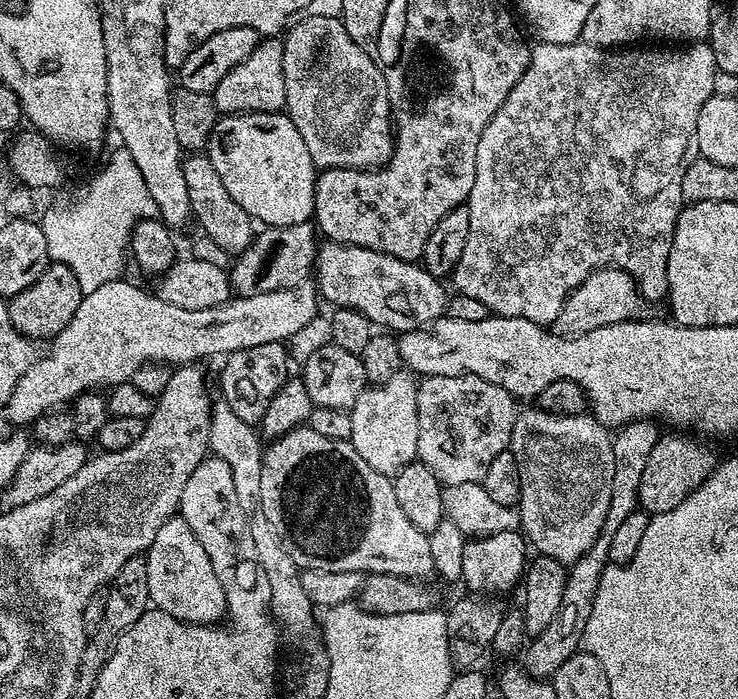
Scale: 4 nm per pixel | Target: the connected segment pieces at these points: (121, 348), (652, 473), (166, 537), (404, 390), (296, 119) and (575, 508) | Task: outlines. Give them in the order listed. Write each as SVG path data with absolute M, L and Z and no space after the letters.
M127 278L111 280L106 282L106 286L98 286L98 290L85 292L82 306L78 306L74 318L70 318L66 327L51 341L52 349L48 356L41 355L30 366L30 370L18 378L18 386L14 386L14 394L10 394L10 402L2 410L3 415L8 415L12 426L31 426L42 414L71 405L84 392L108 390L115 385L129 383L135 371L144 364L183 366L204 362L207 356L223 358L230 352L246 350L250 346L266 346L266 342L287 342L294 334L298 334L298 330L302 330L302 326L306 326L306 322L318 315L320 304L322 297L317 285L305 282L286 290L253 291L244 294L241 300L233 298L227 304L182 310L182 306L174 306L160 299L159 295L152 293L151 296L143 292Z
M692 434L672 435L676 436L661 435L657 439L654 450L650 450L650 458L646 458L642 482L638 482L636 499L639 507L647 512L649 517L666 514L666 510L674 510L678 502L682 502L708 478L718 463L718 457L712 453L712 448L708 445L711 443Z
M172 516L154 534L154 542L146 553L146 579L150 586L151 607L158 612L165 612L187 624L215 624L225 619L228 603L214 574L214 566L202 550L202 542L190 530L185 520Z
M401 370L381 384L374 384L364 389L364 393L354 402L351 408L350 443L358 450L365 462L370 462L374 470L383 476L395 477L403 470L405 464L417 459L418 450L418 402L416 389L418 380L413 373Z
M305 15L301 24L293 23L287 29L284 41L284 57L282 58L282 70L286 74L286 102L284 108L286 115L298 126L298 134L302 134L302 142L306 142L306 150L310 150L310 158L316 164L317 169L325 168L383 168L392 156L394 147L394 113L392 110L392 97L388 94L388 83L382 74L382 70L376 64L367 48L359 48L350 38L343 19L334 16Z
M533 406L525 410L517 411L516 421L512 427L512 442L510 451L518 462L518 478L520 479L520 503L518 511L520 514L520 528L526 537L527 543L539 555L549 556L565 566L571 566L575 560L582 558L594 546L594 542L600 536L602 526L606 522L606 510L610 508L610 490L614 486L614 450L612 449L612 436L609 429L596 421L591 414L565 414L563 412L546 412L539 406Z

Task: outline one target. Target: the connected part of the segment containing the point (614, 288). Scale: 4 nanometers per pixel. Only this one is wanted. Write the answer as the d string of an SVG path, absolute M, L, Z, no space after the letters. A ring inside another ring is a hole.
M615 266L597 268L588 275L586 282L582 282L572 291L568 301L564 303L564 309L560 311L558 324L568 334L589 332L598 330L598 326L610 326L614 322L647 317L648 308L649 301L645 300L636 280L628 272Z

